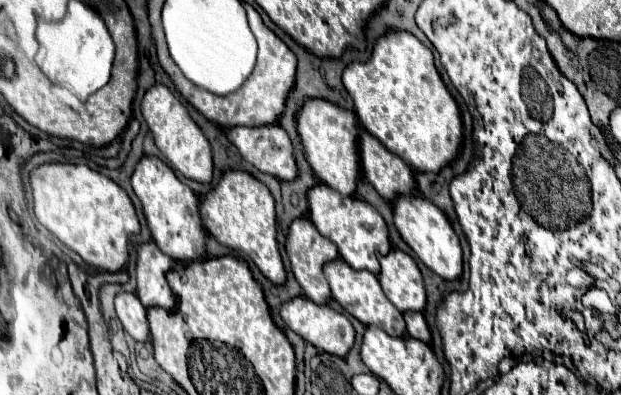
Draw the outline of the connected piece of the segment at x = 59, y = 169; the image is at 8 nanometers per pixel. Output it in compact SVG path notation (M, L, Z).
M46 163L30 173L34 213L54 237L76 251L86 263L104 271L120 271L128 261L124 237L138 233L138 217L126 191L86 165Z

